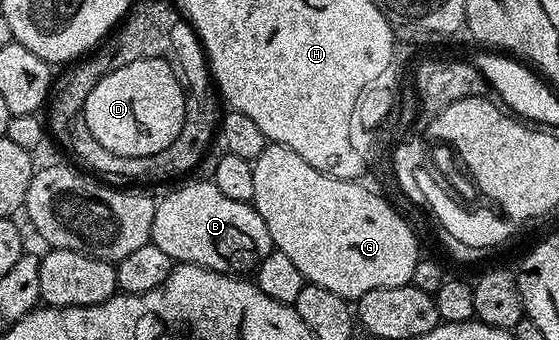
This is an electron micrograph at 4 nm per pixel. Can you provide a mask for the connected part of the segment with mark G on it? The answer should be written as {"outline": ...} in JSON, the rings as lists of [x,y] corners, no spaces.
{"outline":[[[267,145],[265,152],[259,158],[254,159],[253,163],[254,175],[252,180],[255,184],[256,192],[254,193],[252,205],[254,209],[260,212],[264,224],[268,224],[268,236],[274,241],[274,249],[284,252],[284,256],[288,256],[288,260],[292,260],[292,264],[296,264],[296,268],[300,268],[303,279],[309,285],[328,288],[328,292],[336,292],[336,296],[347,300],[360,299],[376,288],[396,288],[397,286],[411,285],[412,272],[416,272],[416,264],[420,257],[418,238],[414,235],[413,228],[398,215],[398,210],[392,203],[385,202],[376,191],[369,190],[366,186],[361,186],[363,184],[361,181],[348,178],[333,178],[324,172],[316,172],[316,168],[312,168],[312,164],[308,164],[308,160],[300,160],[300,156],[296,156],[296,152],[292,152],[286,146]]]}

